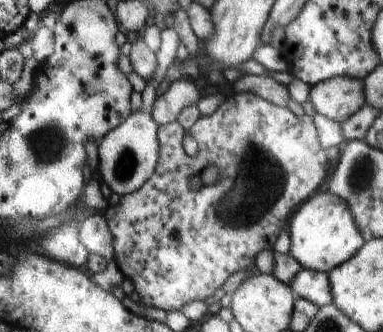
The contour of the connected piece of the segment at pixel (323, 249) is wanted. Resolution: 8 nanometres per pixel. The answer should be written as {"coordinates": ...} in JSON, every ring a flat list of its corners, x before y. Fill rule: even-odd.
{"coordinates":[[316,193,312,199,308,199,290,219,288,225,290,233,290,253,304,265,304,269,314,269,322,273,332,273,340,265,352,261,364,249,366,239,356,225,356,215,352,213,352,207,334,193]]}

